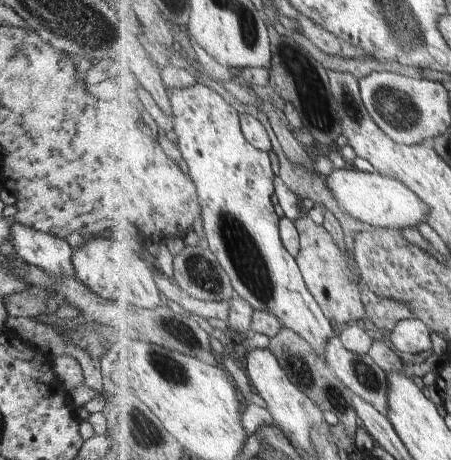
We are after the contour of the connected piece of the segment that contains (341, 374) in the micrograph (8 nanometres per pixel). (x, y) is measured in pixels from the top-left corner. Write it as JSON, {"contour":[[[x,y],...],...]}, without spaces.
{"contour":[[[334,335],[325,348],[325,359],[336,376],[377,411],[387,415],[389,384],[387,372],[370,356],[346,348],[341,336]]]}

